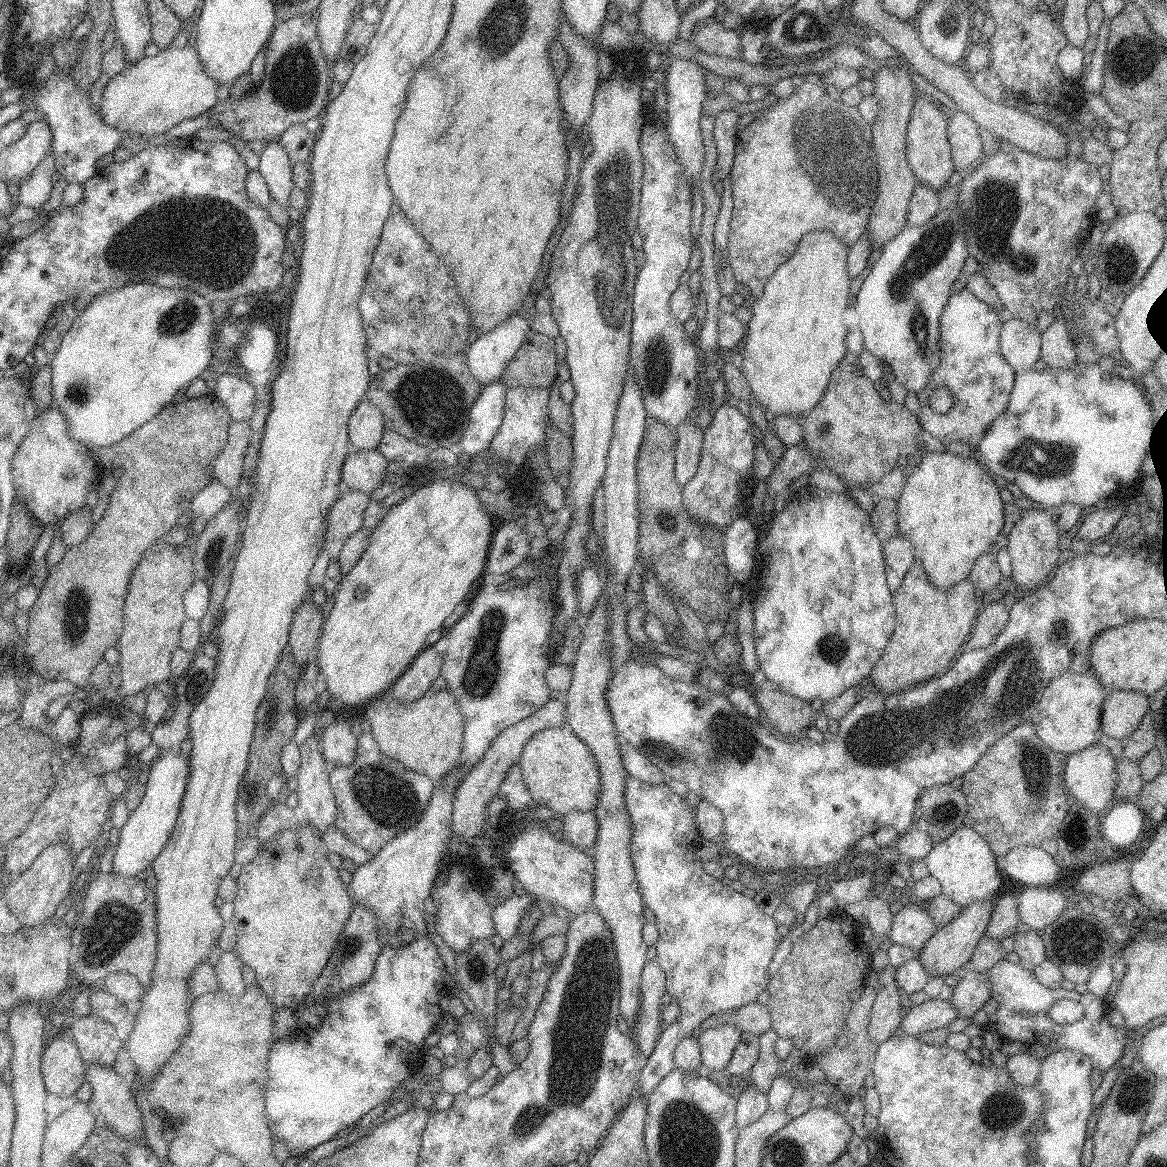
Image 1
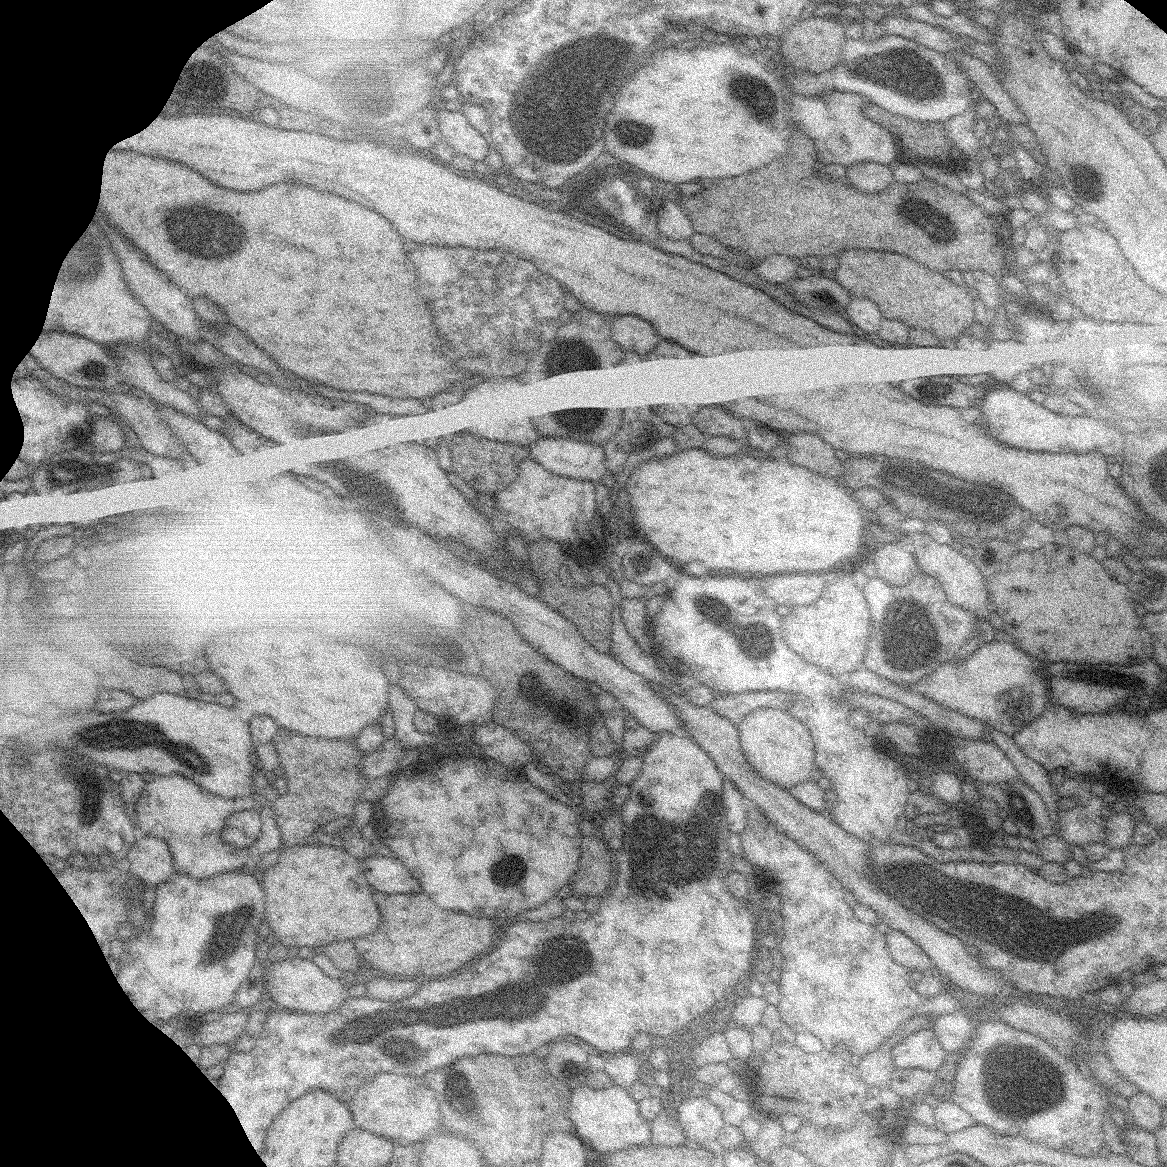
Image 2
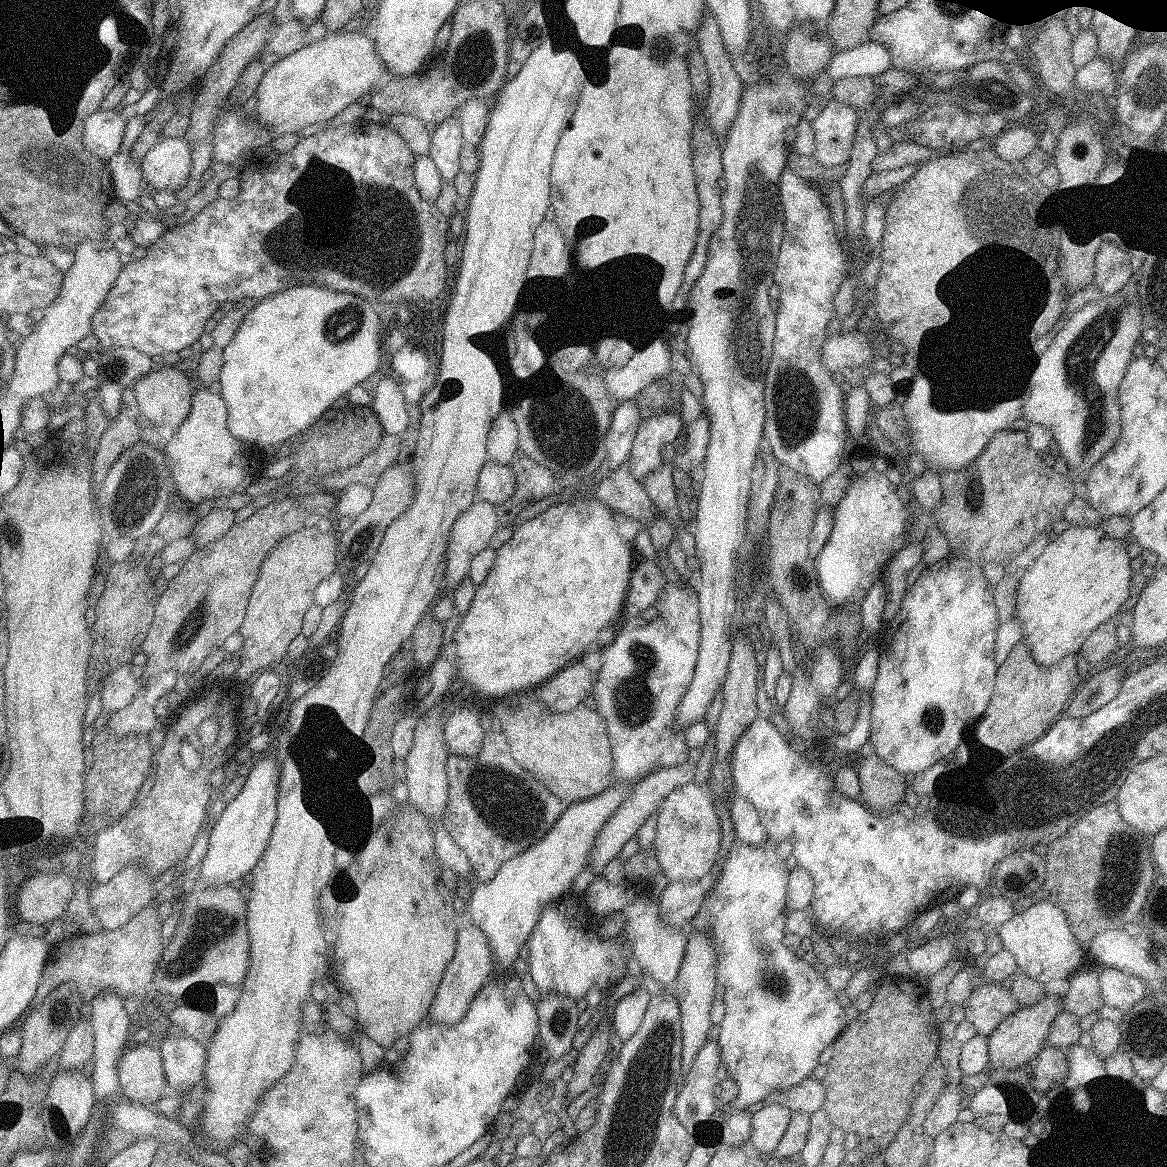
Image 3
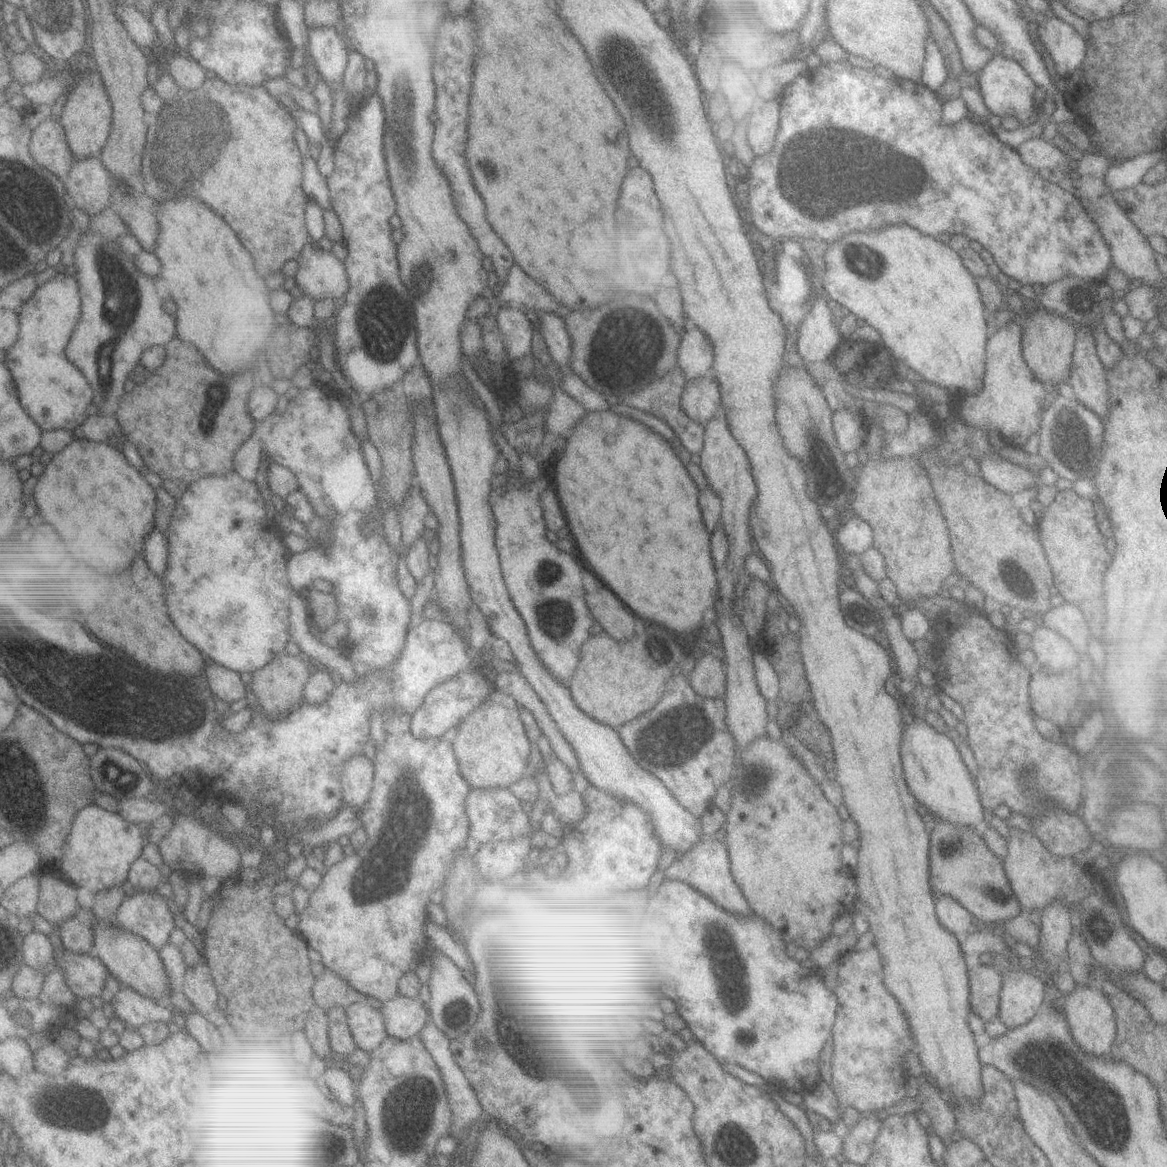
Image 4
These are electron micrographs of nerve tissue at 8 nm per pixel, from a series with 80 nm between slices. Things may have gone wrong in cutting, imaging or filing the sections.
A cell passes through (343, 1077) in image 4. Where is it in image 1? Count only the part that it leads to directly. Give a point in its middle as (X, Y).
(753, 1103)

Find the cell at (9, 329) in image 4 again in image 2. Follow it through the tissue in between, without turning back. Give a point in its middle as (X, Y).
(149, 860)

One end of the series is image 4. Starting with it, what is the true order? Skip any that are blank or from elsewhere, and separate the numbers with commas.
4, 3, 1, 2

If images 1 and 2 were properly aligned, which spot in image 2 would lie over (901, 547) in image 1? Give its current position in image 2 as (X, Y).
(382, 876)

